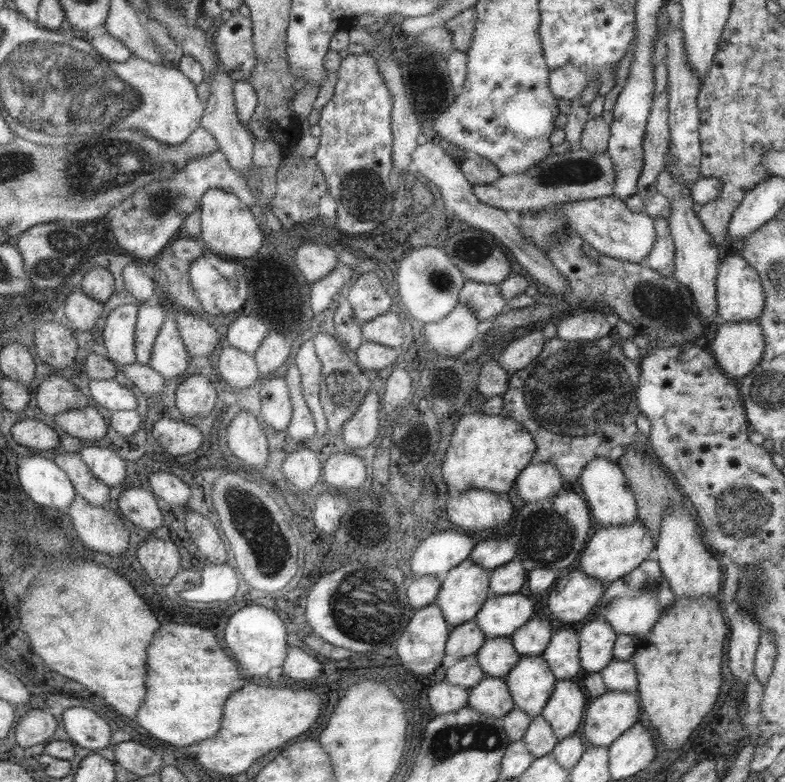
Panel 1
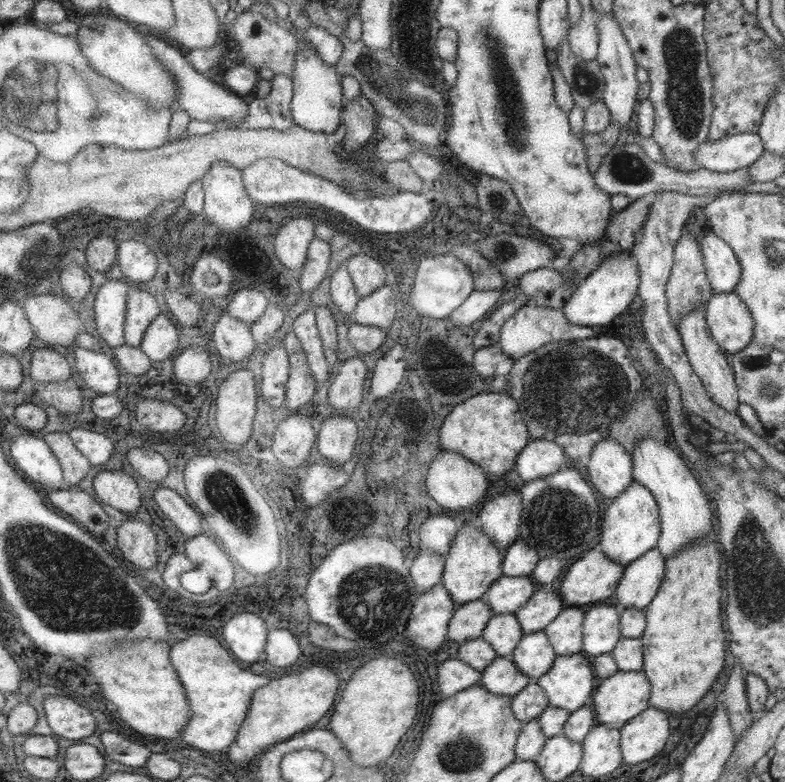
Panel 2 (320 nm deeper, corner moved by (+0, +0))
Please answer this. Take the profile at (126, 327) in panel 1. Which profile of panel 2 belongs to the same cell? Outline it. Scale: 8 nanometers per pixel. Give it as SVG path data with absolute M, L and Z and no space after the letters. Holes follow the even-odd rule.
M107 280L94 296L95 330L111 348L124 343L124 316L129 285L119 280Z

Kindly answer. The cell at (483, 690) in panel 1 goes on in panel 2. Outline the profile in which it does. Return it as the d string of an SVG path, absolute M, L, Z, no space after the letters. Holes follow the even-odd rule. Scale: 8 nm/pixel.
M510 657L496 658L480 672L479 684L491 694L512 697L530 683L525 674L517 670Z

